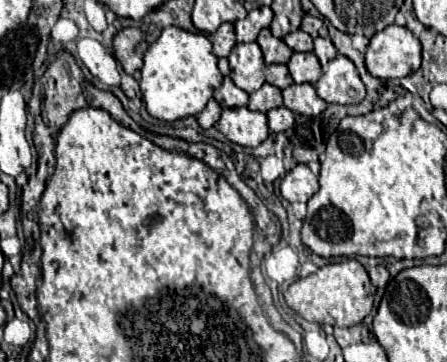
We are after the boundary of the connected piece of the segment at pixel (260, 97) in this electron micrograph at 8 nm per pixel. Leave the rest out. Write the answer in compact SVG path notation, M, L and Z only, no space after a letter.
M263 84L257 92L249 94L249 110L259 110L259 112L269 112L273 108L279 108L283 104L281 98L281 90L271 86L271 84Z

